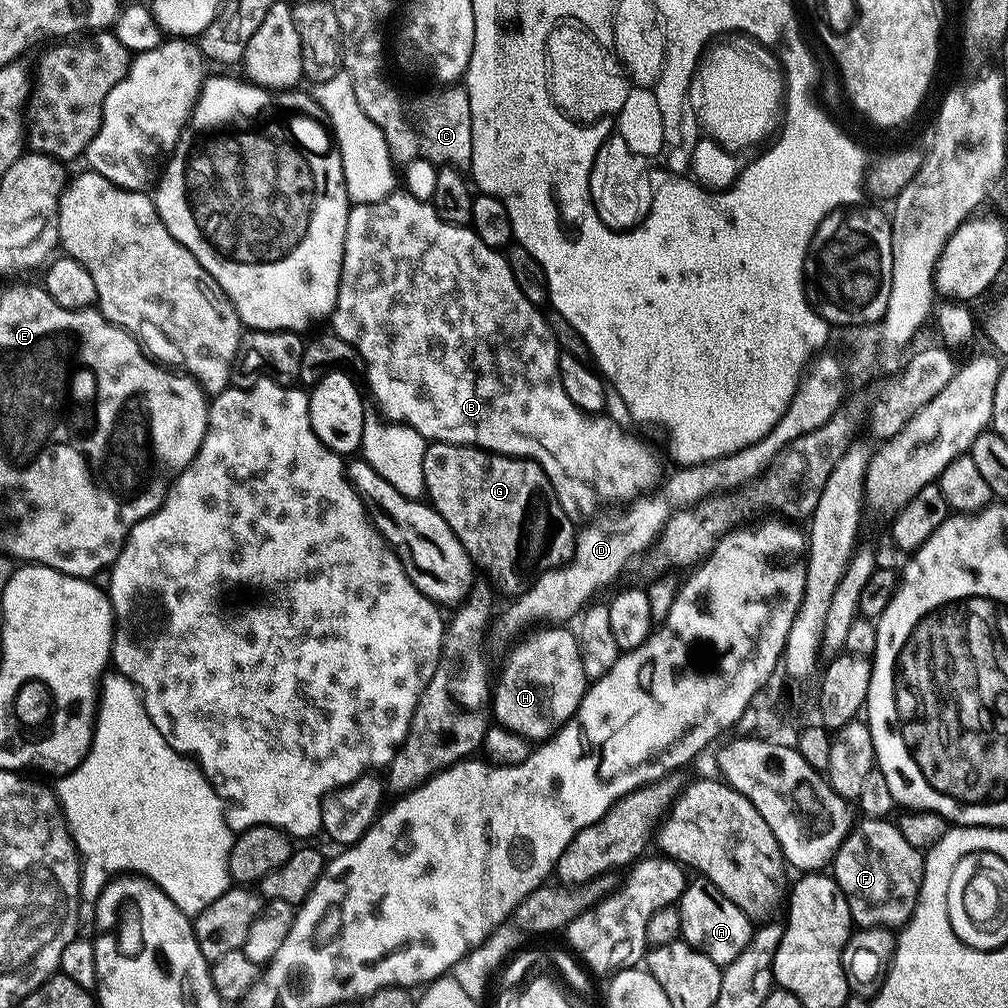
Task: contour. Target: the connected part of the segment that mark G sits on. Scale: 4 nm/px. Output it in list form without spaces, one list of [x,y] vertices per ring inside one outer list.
[[[432,442],[429,443],[424,450],[422,474],[424,475],[424,490],[427,503],[431,504],[434,510],[438,510],[438,514],[442,514],[442,518],[446,518],[446,526],[450,526],[450,530],[454,530],[454,534],[458,534],[458,542],[462,542],[462,546],[466,550],[468,557],[472,559],[473,565],[475,565],[479,571],[481,568],[482,571],[489,572],[489,574],[492,575],[492,577],[490,577],[491,583],[495,585],[501,593],[503,593],[502,591],[509,592],[510,597],[516,598],[521,592],[527,591],[543,572],[549,571],[554,567],[560,567],[563,563],[570,560],[572,552],[575,550],[578,528],[576,524],[572,525],[573,517],[570,513],[566,510],[562,510],[562,506],[550,486],[550,478],[544,473],[542,466],[538,466],[538,462],[524,460],[520,456],[502,456],[498,452],[485,452],[482,448],[474,448],[466,444],[442,444]]]

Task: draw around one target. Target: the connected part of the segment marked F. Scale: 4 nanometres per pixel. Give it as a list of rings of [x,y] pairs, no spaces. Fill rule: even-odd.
[[[861,819],[861,824],[851,829],[840,849],[832,857],[830,875],[838,882],[846,902],[850,906],[853,925],[862,928],[890,928],[899,930],[907,924],[908,919],[914,914],[914,906],[921,903],[920,883],[924,880],[924,864],[926,856],[921,849],[910,846],[906,838],[896,828],[891,819],[870,820]]]

